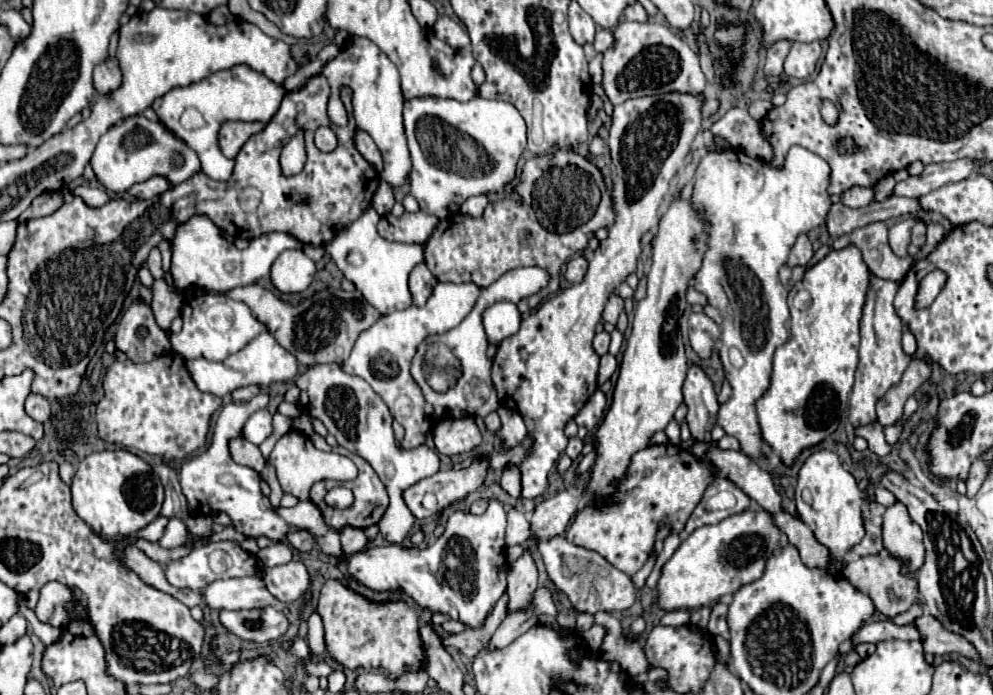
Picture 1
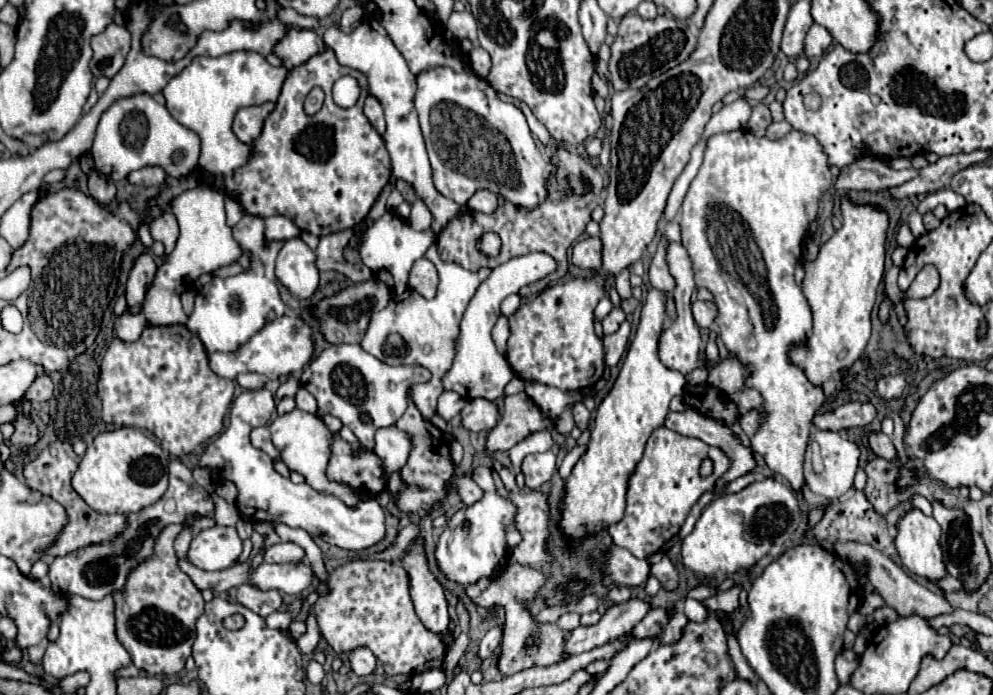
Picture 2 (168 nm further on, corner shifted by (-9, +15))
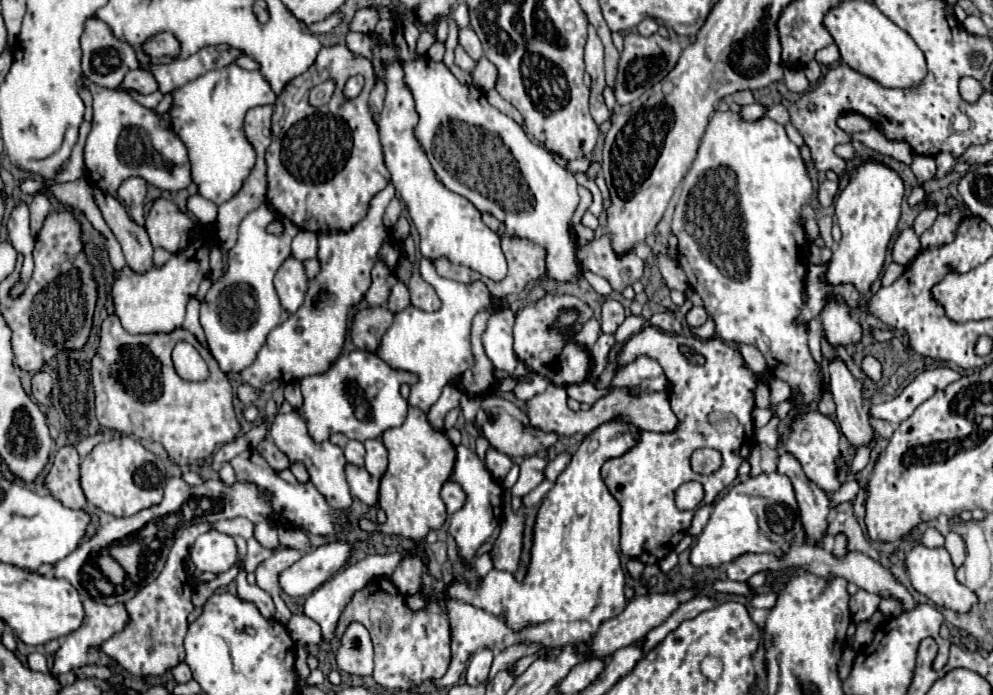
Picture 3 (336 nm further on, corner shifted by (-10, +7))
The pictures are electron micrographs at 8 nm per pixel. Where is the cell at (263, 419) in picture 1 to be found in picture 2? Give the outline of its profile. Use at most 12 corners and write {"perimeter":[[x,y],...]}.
{"perimeter":[[301,410],[269,430],[281,460],[315,490],[355,506],[351,488],[325,476],[333,434]]}

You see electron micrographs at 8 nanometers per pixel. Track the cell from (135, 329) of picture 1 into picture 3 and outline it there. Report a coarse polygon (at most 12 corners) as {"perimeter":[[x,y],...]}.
{"perimeter":[[94,190],[106,224],[134,272],[150,270],[154,248],[114,196]]}

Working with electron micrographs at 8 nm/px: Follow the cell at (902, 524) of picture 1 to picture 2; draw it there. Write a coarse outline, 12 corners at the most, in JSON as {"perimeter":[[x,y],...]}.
{"perimeter":[[919,508],[899,518],[895,546],[913,574],[943,578],[941,528]]}

